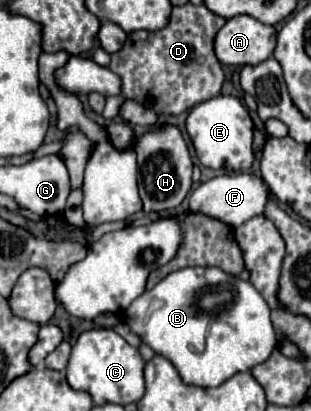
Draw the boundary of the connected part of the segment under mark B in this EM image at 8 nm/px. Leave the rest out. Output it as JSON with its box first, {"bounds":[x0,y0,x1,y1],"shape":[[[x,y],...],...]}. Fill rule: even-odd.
{"bounds":[124,267,278,387],"shape":[[[186,267],[166,275],[156,287],[144,291],[130,303],[128,315],[124,311],[124,321],[158,355],[164,355],[174,363],[182,381],[198,387],[218,387],[232,375],[260,365],[278,347],[278,335],[264,297],[250,281],[228,275],[218,267]]]}

